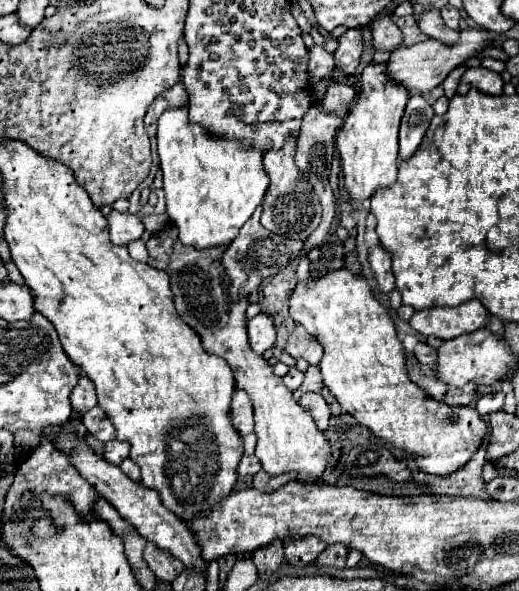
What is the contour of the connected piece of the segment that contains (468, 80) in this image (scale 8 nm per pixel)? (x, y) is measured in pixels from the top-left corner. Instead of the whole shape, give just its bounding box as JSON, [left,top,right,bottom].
[457,66,503,96]

